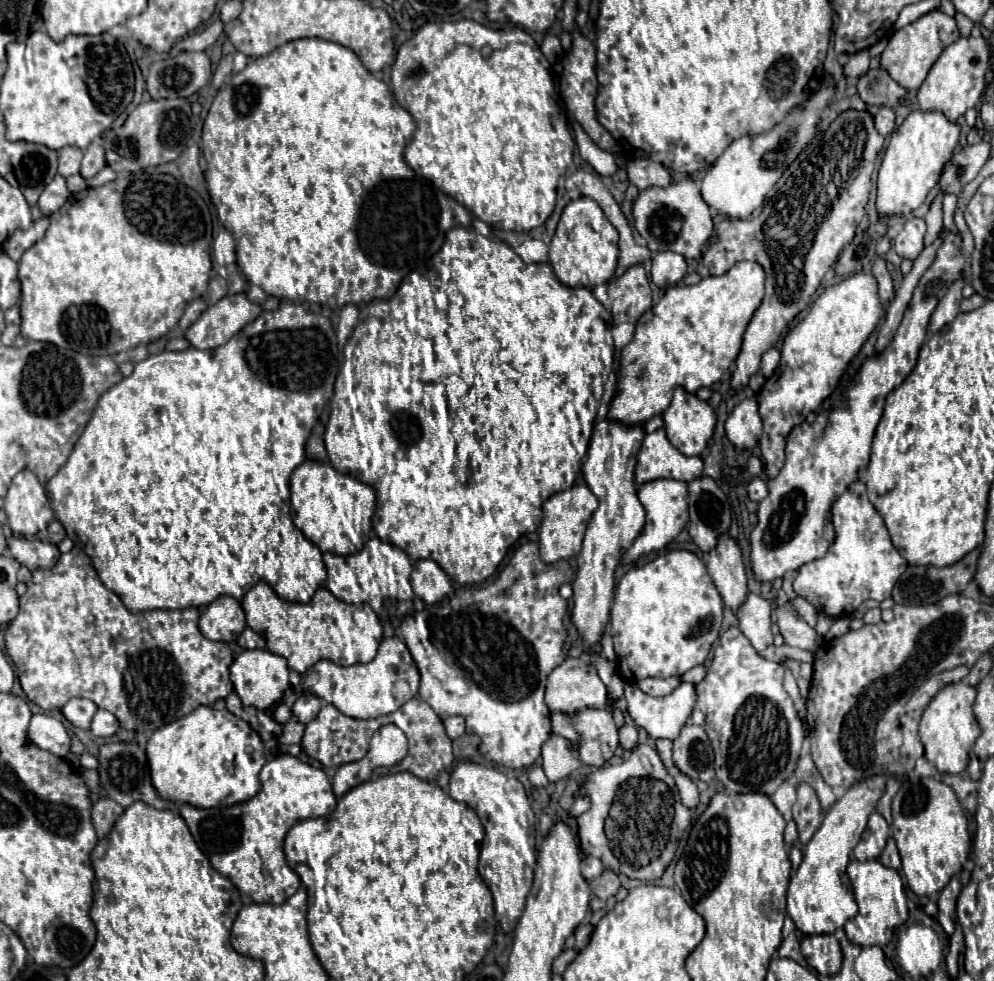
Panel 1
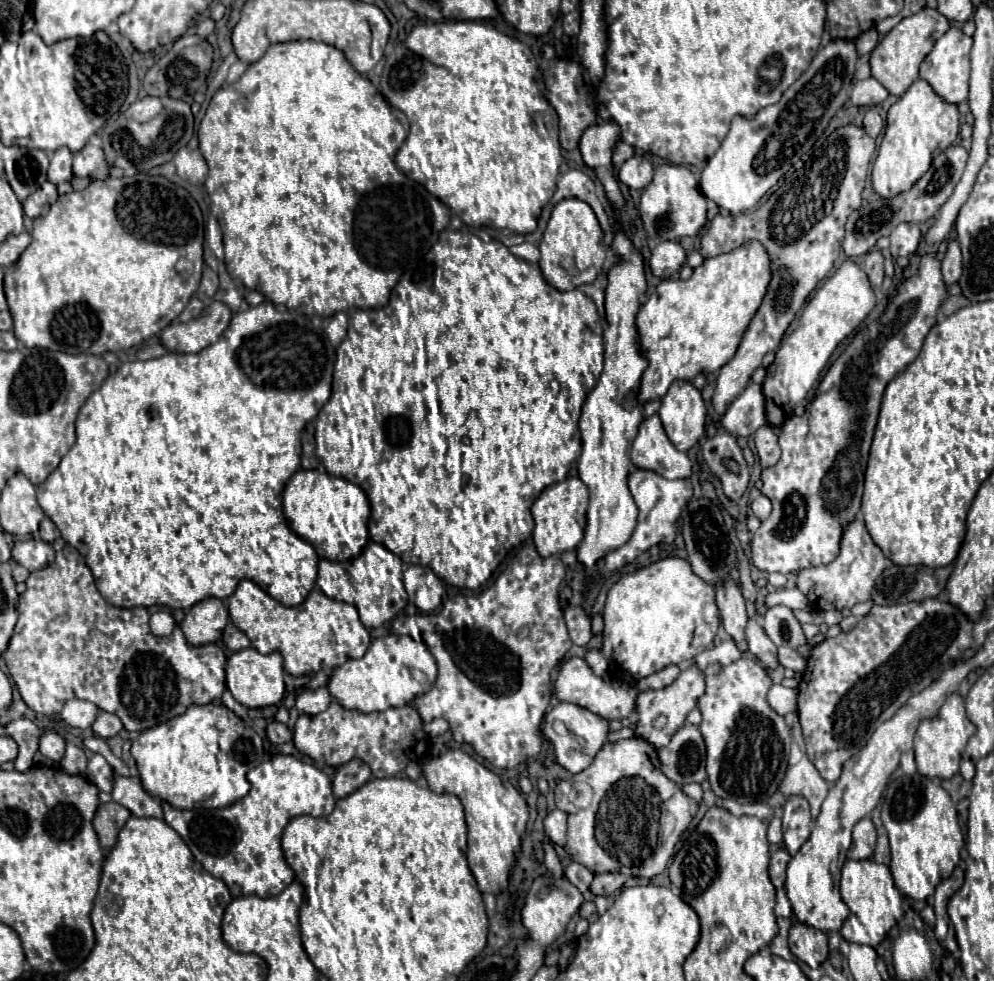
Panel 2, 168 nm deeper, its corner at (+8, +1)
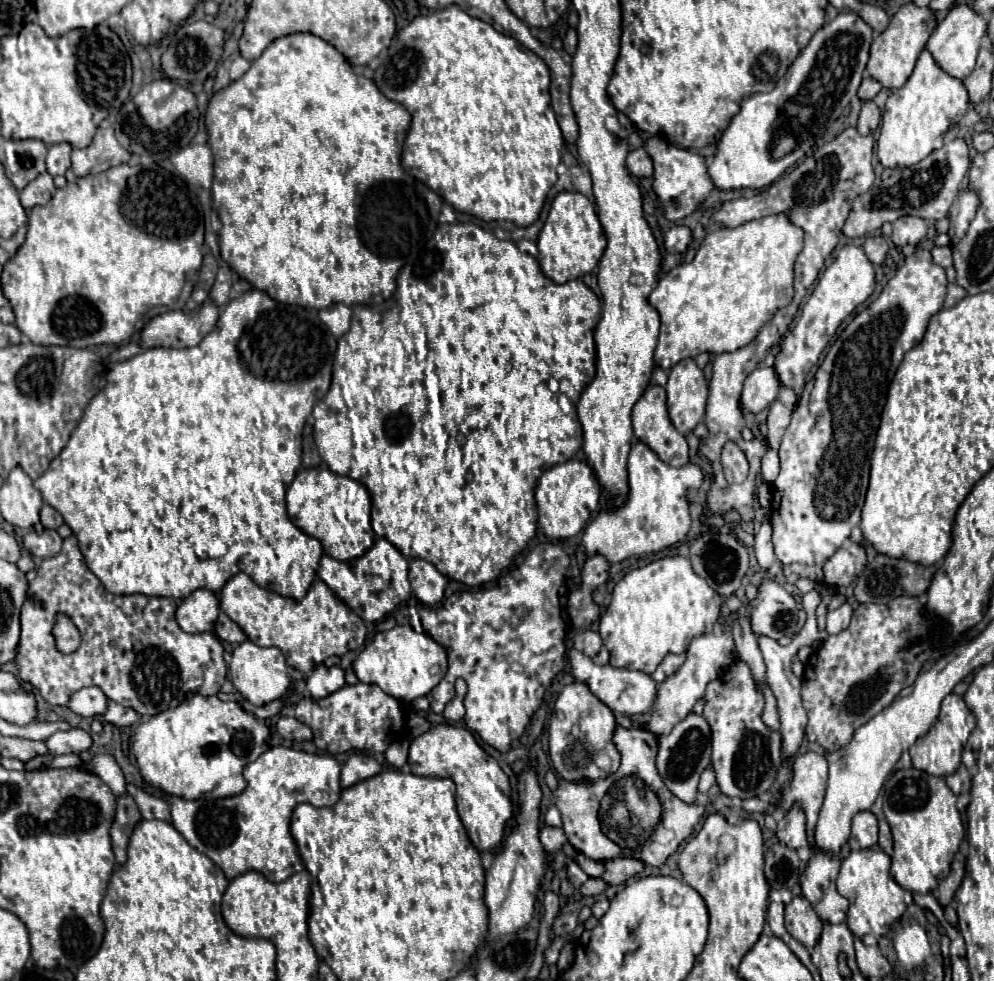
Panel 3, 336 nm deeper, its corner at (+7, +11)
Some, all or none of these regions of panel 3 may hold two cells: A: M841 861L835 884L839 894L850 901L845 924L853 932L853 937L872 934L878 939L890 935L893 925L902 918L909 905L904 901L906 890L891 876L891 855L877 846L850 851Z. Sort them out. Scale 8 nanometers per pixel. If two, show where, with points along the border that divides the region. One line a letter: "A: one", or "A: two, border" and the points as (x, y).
A: one

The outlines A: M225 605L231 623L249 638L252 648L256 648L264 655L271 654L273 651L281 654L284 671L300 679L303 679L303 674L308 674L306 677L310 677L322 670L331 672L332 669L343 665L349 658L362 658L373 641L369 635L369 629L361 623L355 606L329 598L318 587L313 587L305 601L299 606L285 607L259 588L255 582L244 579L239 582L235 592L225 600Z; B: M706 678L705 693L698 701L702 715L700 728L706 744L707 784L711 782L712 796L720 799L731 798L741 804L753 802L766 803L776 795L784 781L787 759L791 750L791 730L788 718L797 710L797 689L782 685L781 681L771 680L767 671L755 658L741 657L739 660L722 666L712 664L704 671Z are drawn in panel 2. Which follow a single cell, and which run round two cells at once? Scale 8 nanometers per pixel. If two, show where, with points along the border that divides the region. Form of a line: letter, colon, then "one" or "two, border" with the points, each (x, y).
A: one
B: two, border (775, 681), (768, 689), (765, 698), (772, 709), (787, 718)

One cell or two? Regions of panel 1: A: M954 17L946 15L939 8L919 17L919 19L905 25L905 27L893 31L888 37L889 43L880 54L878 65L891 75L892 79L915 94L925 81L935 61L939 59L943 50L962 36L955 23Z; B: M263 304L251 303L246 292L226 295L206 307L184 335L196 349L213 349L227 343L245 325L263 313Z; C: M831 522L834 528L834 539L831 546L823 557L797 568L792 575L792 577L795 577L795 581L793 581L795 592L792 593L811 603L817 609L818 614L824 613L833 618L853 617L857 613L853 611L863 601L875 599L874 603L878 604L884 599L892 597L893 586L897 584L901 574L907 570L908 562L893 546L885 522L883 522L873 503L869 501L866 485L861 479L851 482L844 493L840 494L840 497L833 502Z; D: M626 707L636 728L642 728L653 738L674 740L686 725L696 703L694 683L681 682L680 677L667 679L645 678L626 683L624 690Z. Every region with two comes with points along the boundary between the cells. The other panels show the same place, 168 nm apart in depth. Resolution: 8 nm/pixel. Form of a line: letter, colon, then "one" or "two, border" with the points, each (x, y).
A: one
B: one
C: one
D: two, border (636, 682), (644, 692), (652, 696), (668, 694), (681, 683)

